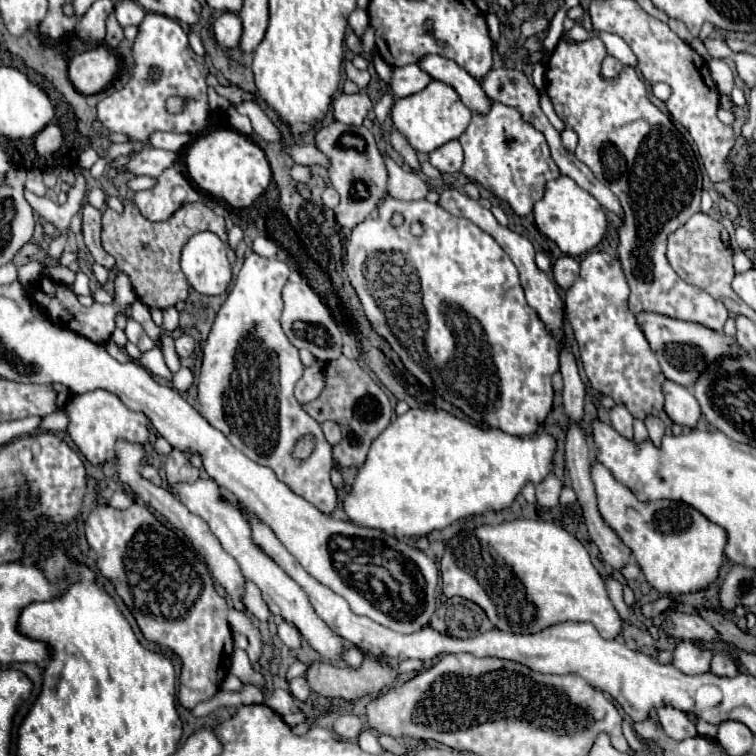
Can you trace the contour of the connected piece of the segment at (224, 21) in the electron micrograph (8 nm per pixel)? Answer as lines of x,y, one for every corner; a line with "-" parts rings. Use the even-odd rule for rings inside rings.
225,11
215,23
213,23
213,29
215,29
215,39
221,47
237,47
239,41
241,41
241,33
243,33
243,25
241,25
241,19
237,13
231,13
231,11

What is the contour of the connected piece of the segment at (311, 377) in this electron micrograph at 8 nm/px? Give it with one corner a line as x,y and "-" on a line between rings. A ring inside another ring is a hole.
317,361
313,367
305,369
301,381
295,387
295,397
301,403
313,401
319,397
319,391
323,391
323,363

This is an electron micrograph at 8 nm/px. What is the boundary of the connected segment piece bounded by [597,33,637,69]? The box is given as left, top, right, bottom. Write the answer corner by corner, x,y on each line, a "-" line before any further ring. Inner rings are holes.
597,33
597,37
605,43
609,55
617,57
621,63
627,63
627,65
633,67
633,69
637,67
637,57
635,57
635,53
629,49
629,45
627,45
621,37
611,35
611,33

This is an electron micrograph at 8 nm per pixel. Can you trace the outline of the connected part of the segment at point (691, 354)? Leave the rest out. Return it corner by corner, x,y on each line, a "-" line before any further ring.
641,311
635,317
637,317
637,325
645,333
653,353
657,355
661,371
665,373
665,377
669,381
675,381
675,383
685,385
685,387
691,387
695,383
695,379
699,377
699,373
703,369
707,369
717,357
745,353
737,347
737,343
731,337
727,337
723,333
715,333
699,323
687,323
687,321
671,319
671,317
659,315
659,313
651,313
651,311

